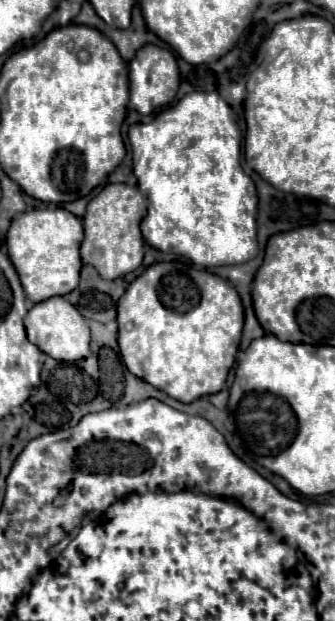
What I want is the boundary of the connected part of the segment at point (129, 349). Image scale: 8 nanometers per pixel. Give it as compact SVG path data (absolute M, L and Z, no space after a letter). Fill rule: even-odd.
M179 261L153 263L125 291L117 303L119 351L127 369L139 379L151 383L169 397L191 403L203 395L221 391L235 355L243 329L243 305L233 285L205 269Z

